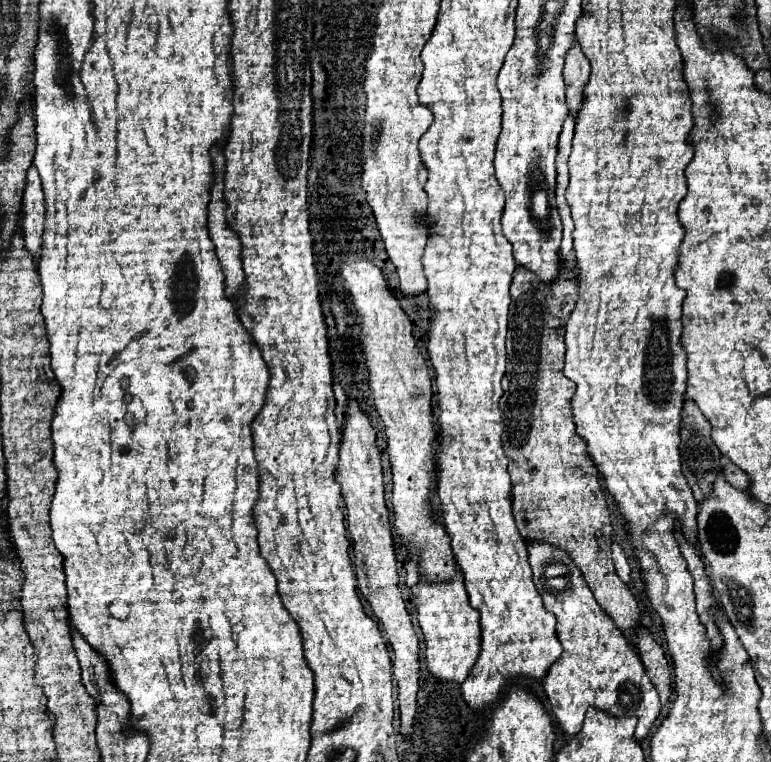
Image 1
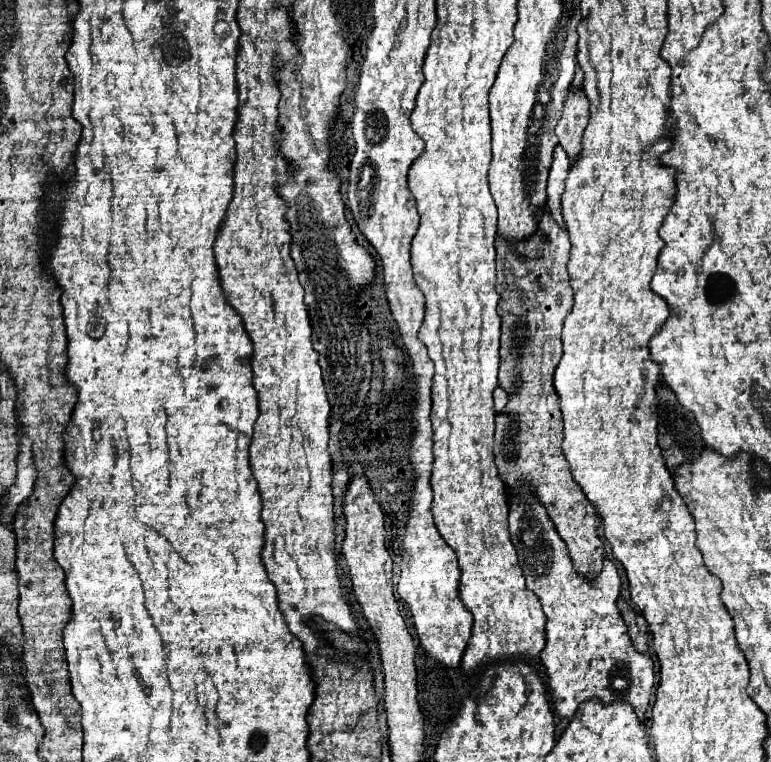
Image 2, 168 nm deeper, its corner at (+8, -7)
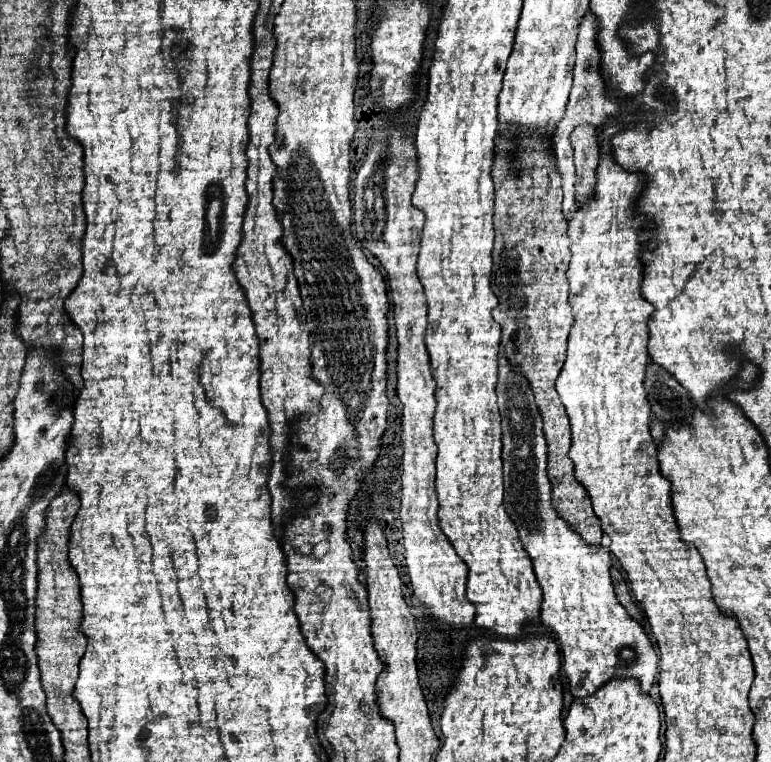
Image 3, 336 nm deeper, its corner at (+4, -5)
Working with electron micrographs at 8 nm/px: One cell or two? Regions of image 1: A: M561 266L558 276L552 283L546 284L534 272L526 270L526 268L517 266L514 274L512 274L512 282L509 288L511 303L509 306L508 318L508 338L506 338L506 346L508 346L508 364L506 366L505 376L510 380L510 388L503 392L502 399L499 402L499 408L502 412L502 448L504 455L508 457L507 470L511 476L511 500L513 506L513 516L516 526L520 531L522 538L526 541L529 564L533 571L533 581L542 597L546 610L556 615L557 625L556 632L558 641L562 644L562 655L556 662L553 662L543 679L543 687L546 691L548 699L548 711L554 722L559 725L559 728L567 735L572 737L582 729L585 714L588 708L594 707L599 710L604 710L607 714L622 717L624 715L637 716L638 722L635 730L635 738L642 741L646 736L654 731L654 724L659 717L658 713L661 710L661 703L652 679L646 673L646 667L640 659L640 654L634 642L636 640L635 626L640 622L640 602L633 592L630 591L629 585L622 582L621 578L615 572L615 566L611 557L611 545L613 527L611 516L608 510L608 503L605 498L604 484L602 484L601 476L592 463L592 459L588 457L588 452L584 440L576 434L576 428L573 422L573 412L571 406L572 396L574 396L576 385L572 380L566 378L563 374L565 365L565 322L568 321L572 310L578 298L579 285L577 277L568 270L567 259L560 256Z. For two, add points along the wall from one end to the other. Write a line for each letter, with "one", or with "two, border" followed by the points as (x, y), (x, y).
A: two, border (526, 541), (543, 540), (561, 547), (581, 573), (597, 603), (621, 632), (633, 642)

